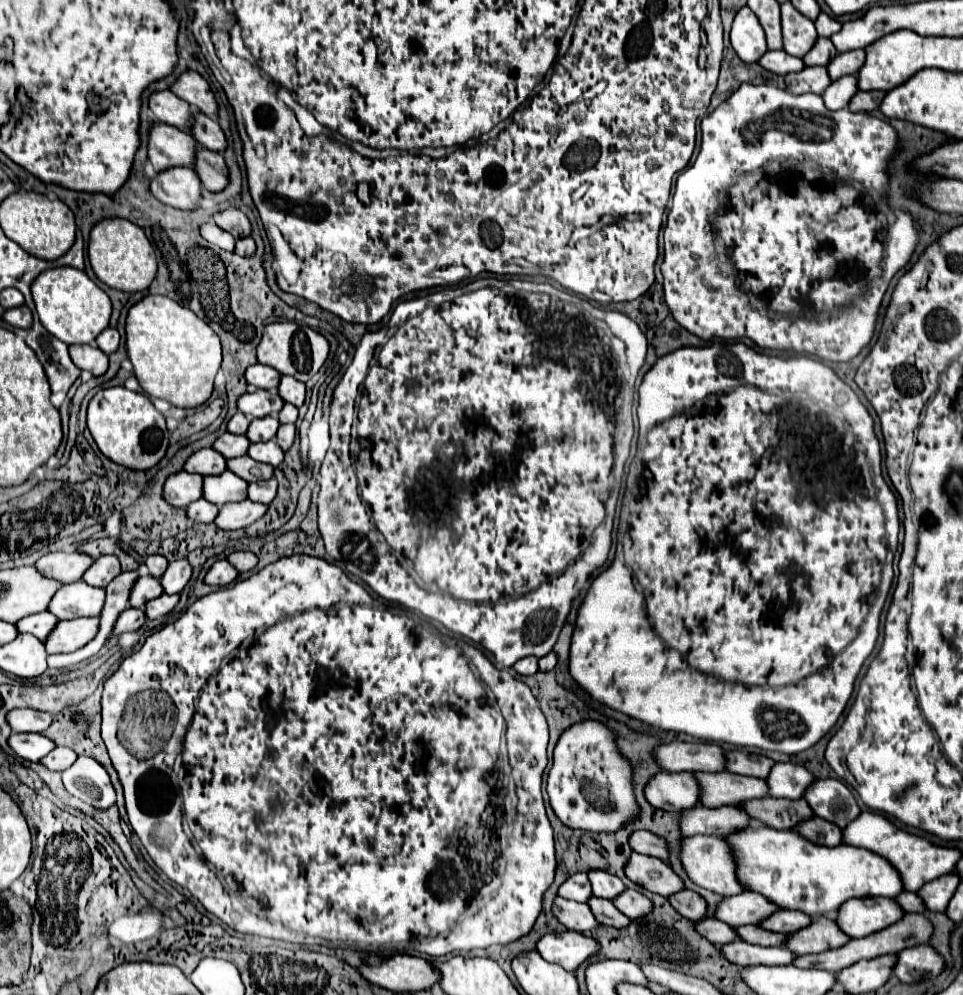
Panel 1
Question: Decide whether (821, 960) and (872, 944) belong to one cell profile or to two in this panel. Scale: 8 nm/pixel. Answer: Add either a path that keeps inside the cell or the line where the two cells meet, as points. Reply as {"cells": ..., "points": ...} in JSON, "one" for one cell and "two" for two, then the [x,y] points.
{"cells":"one","points":[[846,956]]}

